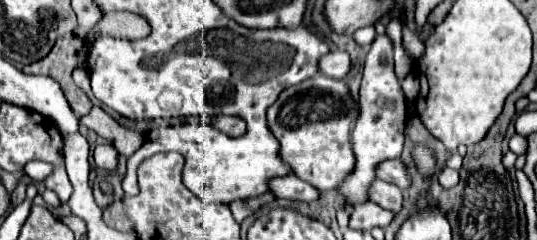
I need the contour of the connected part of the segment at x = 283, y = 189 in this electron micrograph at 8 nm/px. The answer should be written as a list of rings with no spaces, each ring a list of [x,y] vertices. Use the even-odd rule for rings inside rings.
[[[293,174],[271,178],[269,192],[275,198],[287,198],[287,200],[315,200],[319,196],[319,192],[311,184],[299,180]]]

